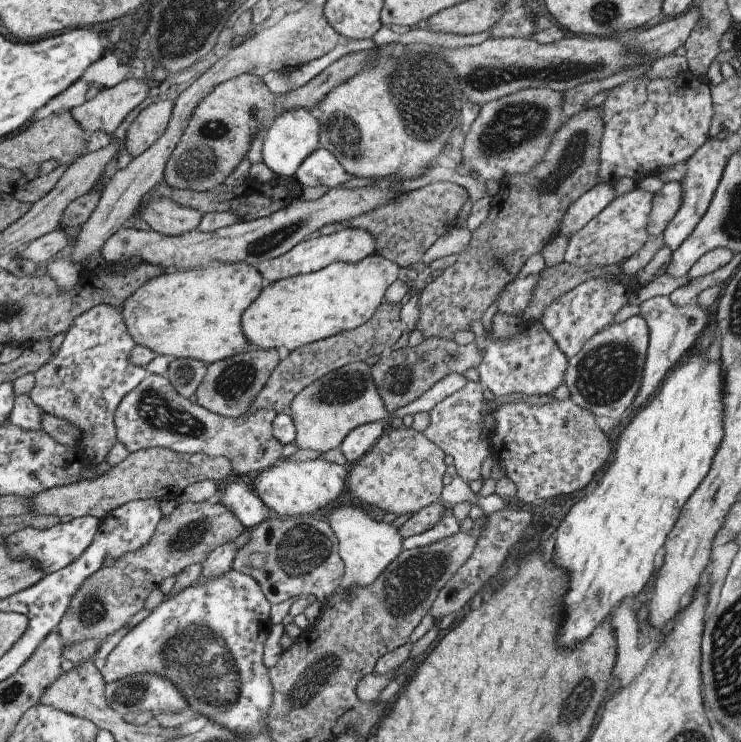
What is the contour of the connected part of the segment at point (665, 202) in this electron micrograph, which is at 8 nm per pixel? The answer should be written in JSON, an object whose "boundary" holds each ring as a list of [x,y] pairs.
{"boundary":[[[671,181],[654,193],[652,210],[648,216],[648,232],[650,237],[660,236],[670,220],[676,216],[682,206],[682,184]]]}

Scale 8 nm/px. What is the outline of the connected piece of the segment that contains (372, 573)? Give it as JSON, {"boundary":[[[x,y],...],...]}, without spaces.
{"boundary":[[[340,503],[319,515],[326,524],[330,524],[338,540],[338,554],[345,566],[344,578],[340,582],[342,589],[370,586],[385,571],[386,566],[403,551],[403,538],[398,532],[398,527],[392,522],[376,521],[364,508],[358,507],[360,506]]]}

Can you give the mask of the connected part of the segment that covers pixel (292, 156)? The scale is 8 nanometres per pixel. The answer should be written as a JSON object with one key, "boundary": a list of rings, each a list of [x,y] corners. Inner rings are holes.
{"boundary":[[[292,108],[280,114],[265,131],[261,146],[262,162],[280,178],[294,176],[302,161],[320,147],[318,132],[320,132],[320,124],[313,111],[309,109]]]}

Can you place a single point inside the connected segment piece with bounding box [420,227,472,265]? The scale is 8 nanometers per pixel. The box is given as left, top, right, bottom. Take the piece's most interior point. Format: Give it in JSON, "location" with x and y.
{"location":[454,241]}

